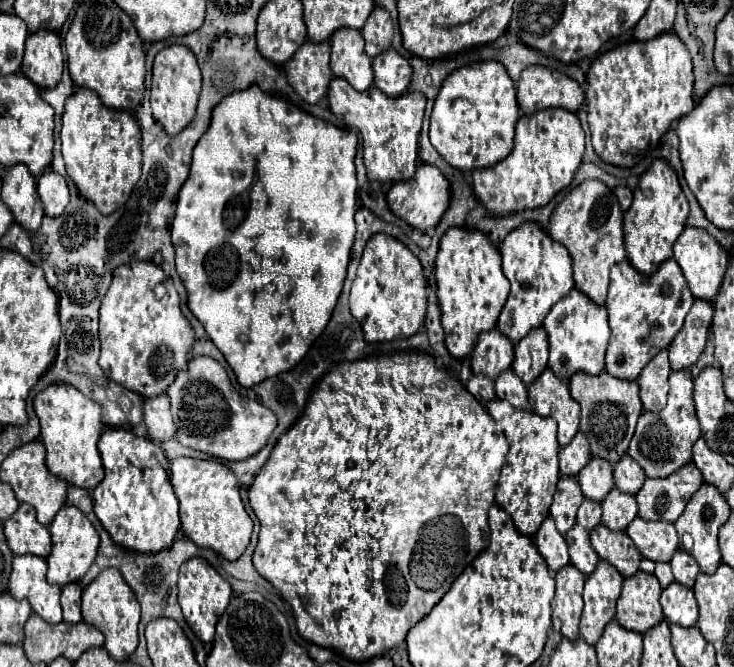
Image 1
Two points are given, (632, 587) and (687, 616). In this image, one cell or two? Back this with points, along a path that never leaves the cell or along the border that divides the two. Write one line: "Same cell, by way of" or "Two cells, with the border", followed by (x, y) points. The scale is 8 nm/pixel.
Two cells, with the border (662, 589), (660, 603), (664, 612), (665, 620)

